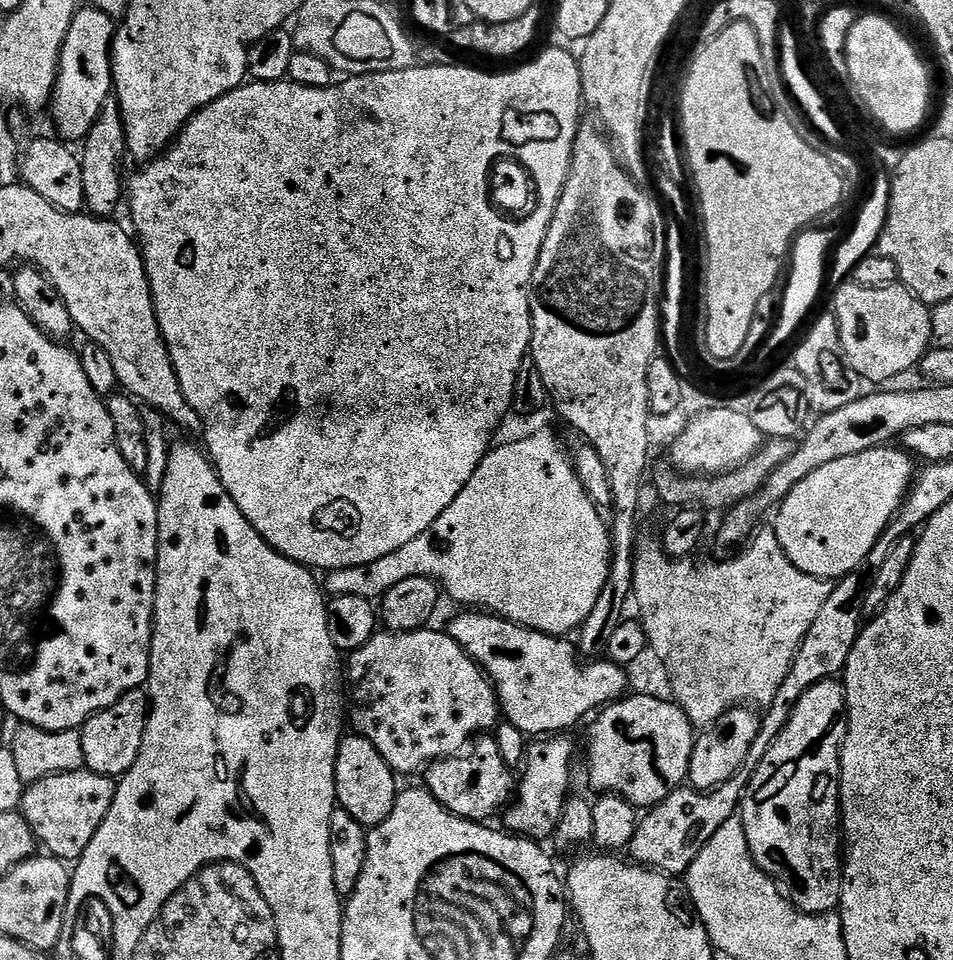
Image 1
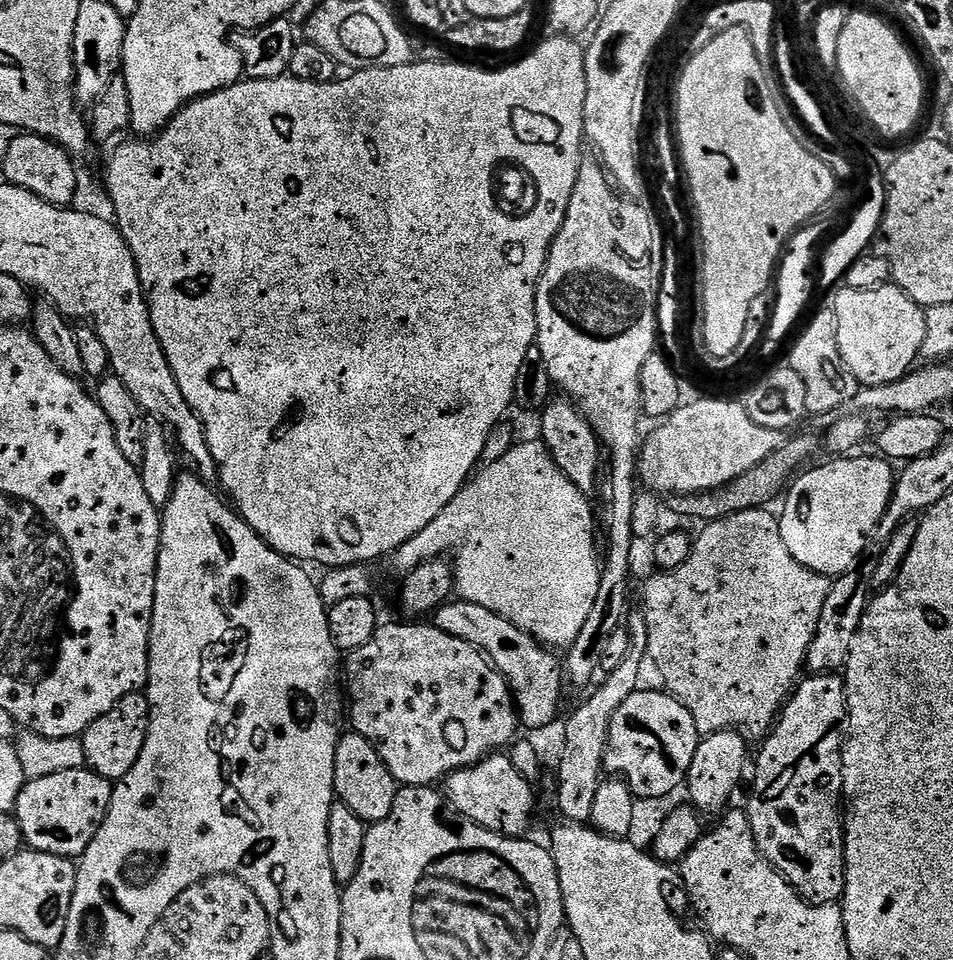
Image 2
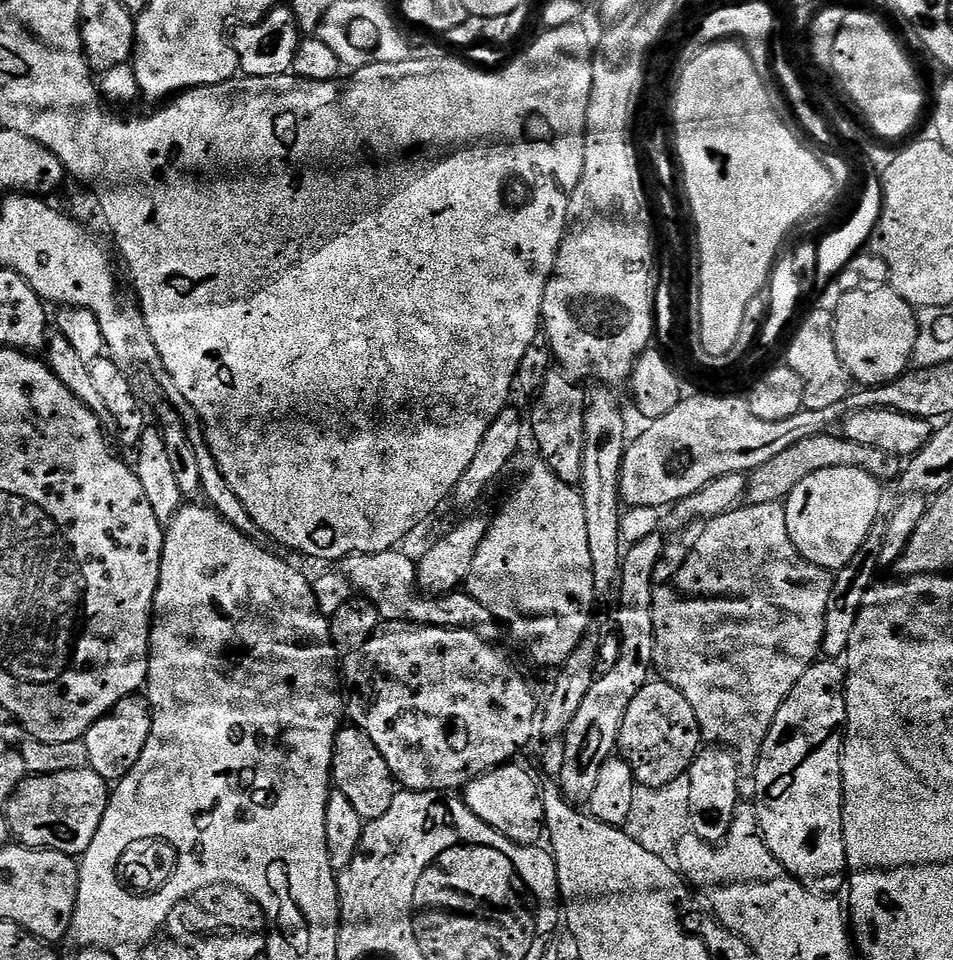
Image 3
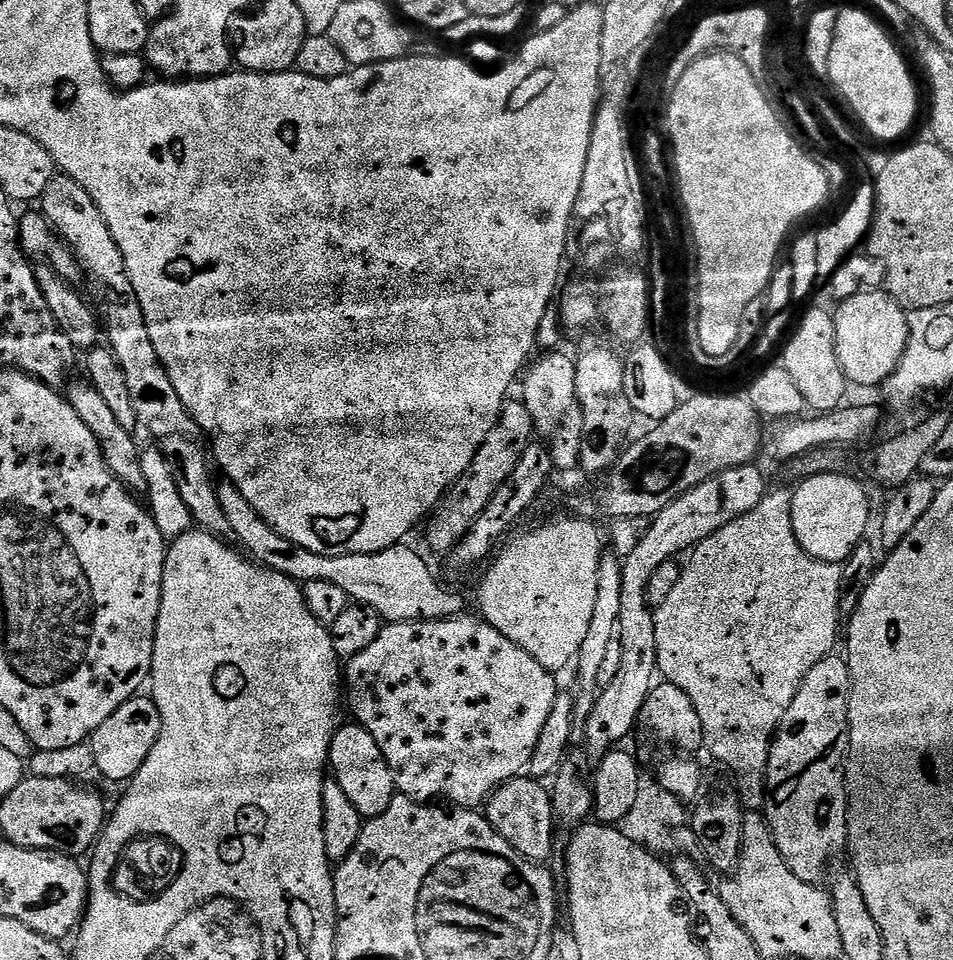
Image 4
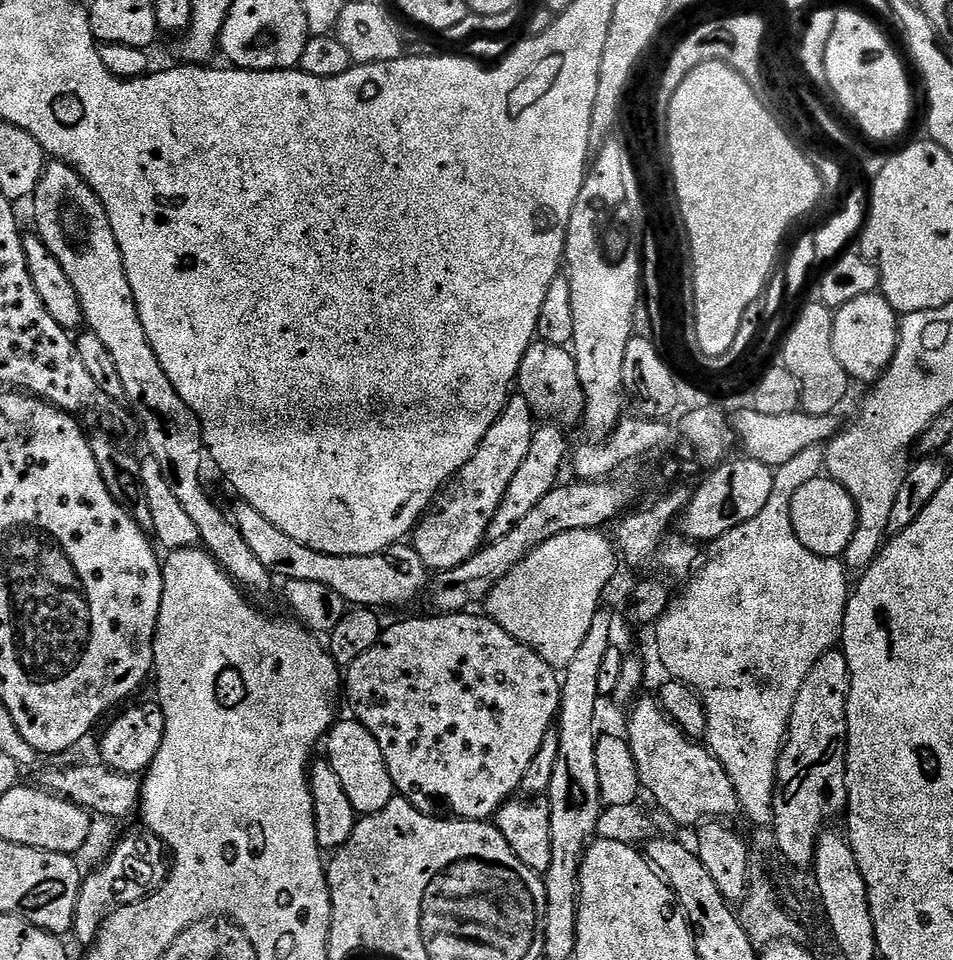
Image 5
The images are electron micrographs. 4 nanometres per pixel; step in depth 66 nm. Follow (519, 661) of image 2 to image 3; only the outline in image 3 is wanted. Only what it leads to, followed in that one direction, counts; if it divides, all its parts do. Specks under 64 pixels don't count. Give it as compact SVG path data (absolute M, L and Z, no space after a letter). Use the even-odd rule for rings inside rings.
M404 550L370 552L348 556L339 561L338 571L352 584L361 597L366 598L378 610L381 621L403 622L405 624L430 624L433 628L465 628L483 638L495 641L502 632L501 625L466 590L449 592L447 596L431 597L420 590L416 581L415 559L411 560Z

